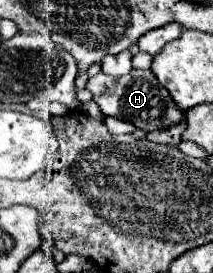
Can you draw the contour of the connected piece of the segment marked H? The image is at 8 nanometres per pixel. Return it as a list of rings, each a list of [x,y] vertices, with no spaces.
[[[131,70],[129,74],[119,78],[99,72],[87,80],[87,90],[93,94],[93,100],[99,104],[103,116],[129,120],[145,132],[161,130],[165,126],[177,124],[183,118],[183,112],[175,106],[169,92],[157,82],[151,70]]]

